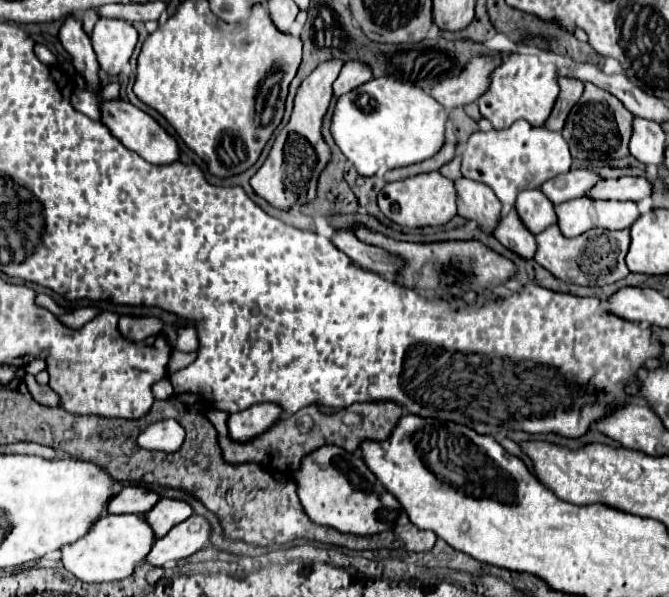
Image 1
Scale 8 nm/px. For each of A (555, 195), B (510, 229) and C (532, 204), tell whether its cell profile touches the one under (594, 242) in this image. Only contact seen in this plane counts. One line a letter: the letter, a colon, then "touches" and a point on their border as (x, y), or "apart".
A: apart
B: touches (536, 246)
C: touches (545, 228)

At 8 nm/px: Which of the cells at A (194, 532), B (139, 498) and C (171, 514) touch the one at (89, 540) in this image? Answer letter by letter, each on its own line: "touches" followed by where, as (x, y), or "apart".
A: touches (150, 548)
B: touches (125, 513)
C: touches (149, 525)

